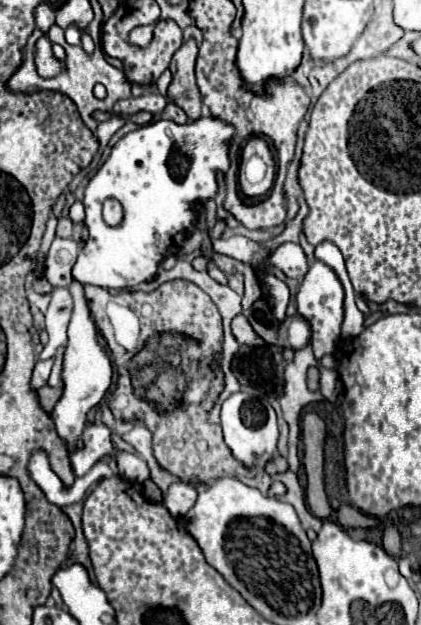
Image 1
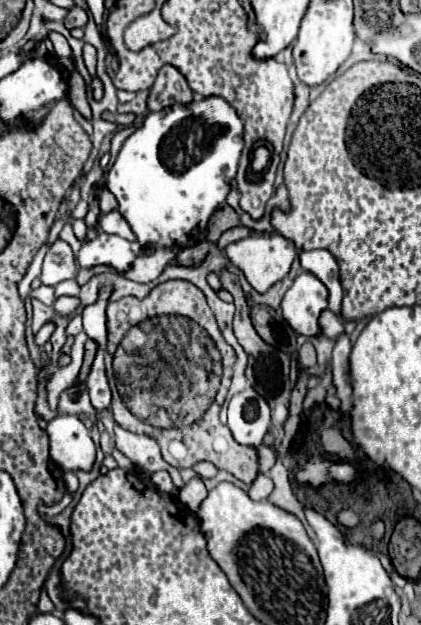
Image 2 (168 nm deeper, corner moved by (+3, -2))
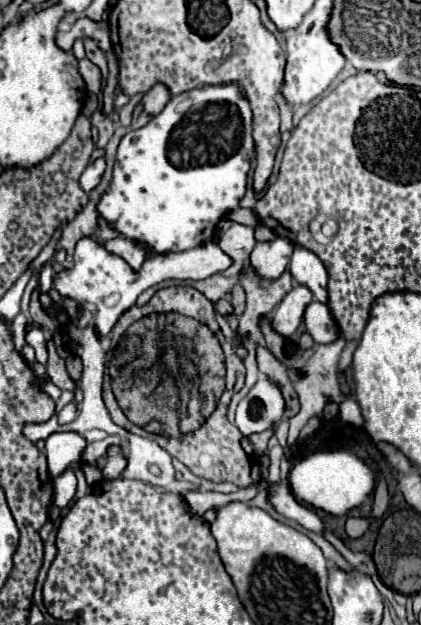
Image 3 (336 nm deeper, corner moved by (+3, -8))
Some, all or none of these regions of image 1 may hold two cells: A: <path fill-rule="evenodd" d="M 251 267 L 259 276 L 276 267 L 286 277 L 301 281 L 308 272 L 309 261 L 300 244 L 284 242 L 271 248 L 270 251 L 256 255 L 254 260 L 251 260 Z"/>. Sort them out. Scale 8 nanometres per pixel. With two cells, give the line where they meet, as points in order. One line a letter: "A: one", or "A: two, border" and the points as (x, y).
A: one

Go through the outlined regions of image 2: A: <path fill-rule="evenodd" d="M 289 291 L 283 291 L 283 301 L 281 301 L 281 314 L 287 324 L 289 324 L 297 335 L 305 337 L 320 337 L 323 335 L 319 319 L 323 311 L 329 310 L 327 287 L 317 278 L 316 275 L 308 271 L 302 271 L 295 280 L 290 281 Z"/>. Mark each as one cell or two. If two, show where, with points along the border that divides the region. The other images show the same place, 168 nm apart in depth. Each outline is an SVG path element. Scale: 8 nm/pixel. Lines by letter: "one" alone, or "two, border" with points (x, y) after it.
A: one

